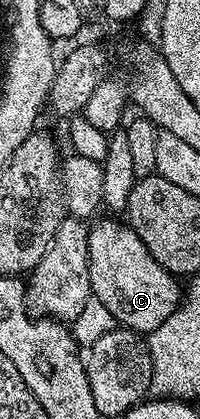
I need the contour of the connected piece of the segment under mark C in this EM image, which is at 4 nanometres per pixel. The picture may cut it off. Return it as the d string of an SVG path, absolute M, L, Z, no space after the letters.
M115 217L105 218L109 219L98 218L89 228L89 290L92 298L101 301L116 322L128 330L148 333L159 329L159 325L163 325L163 321L167 321L167 317L171 317L180 305L183 298L182 284L177 284L180 283L178 276L163 269L163 265L151 257L147 245L143 245L132 227L124 222L119 223Z

